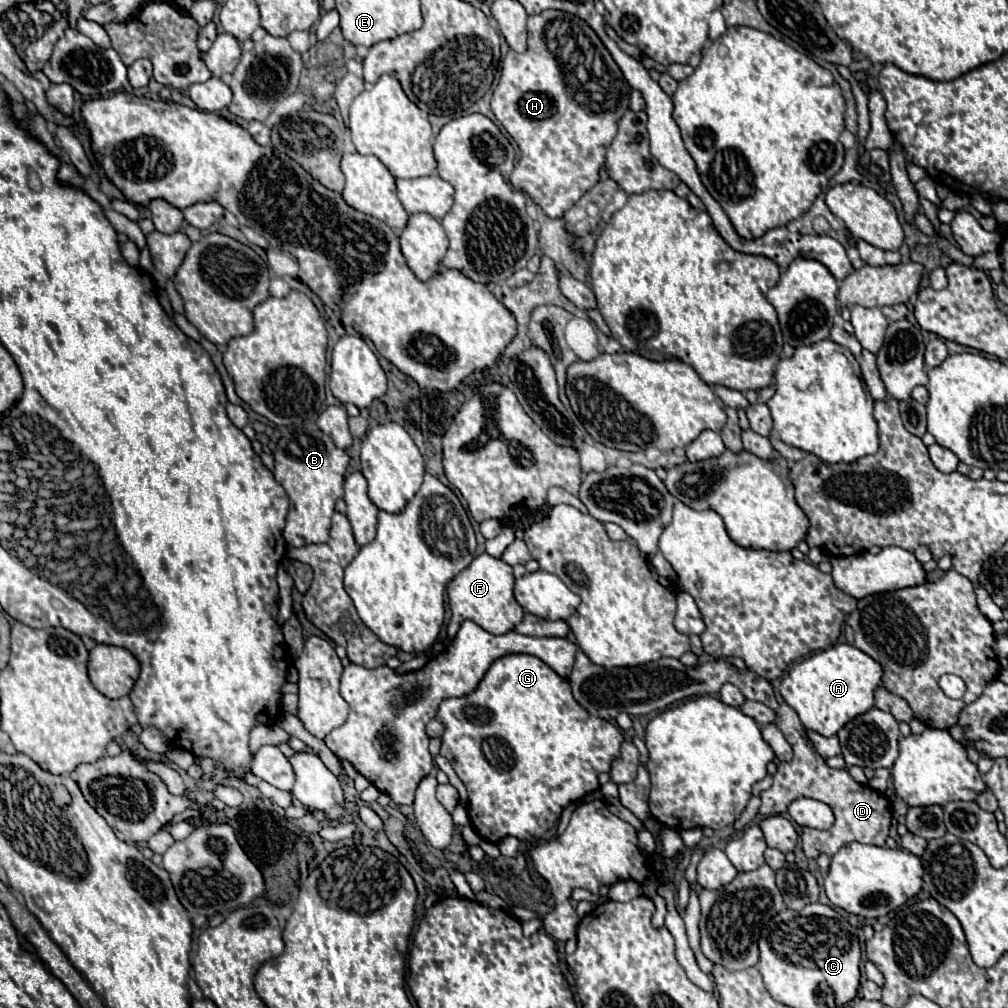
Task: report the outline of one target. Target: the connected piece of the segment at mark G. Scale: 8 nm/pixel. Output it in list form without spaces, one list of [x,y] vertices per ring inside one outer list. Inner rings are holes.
[[[509,654],[503,656],[499,660],[495,660],[491,664],[491,668],[487,670],[485,678],[481,680],[481,684],[477,686],[477,690],[469,696],[463,698],[447,698],[441,702],[439,706],[439,714],[437,718],[445,724],[445,734],[441,738],[441,754],[451,762],[453,770],[457,772],[457,776],[461,778],[461,782],[465,784],[467,792],[469,792],[469,818],[471,818],[471,826],[479,832],[481,838],[489,840],[489,842],[499,842],[505,836],[515,836],[519,840],[535,840],[541,838],[549,828],[553,828],[559,818],[561,812],[567,804],[581,800],[583,796],[595,792],[599,788],[599,774],[601,772],[609,772],[611,762],[619,756],[619,748],[623,744],[623,734],[621,730],[607,720],[601,720],[593,714],[589,714],[585,708],[581,708],[573,694],[571,694],[571,686],[565,678],[561,678],[555,670],[551,670],[545,662],[541,662],[537,656],[529,656],[529,654]]]

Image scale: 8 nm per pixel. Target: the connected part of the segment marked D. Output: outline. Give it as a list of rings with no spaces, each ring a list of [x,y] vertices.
[[[775,710],[779,720],[777,728],[785,734],[787,742],[793,746],[793,760],[791,762],[781,762],[777,768],[777,774],[773,776],[773,786],[765,792],[761,792],[761,816],[771,816],[771,814],[785,814],[787,804],[795,798],[813,798],[821,800],[827,806],[831,806],[835,814],[835,824],[823,832],[823,844],[805,844],[803,852],[807,858],[817,860],[819,854],[833,856],[841,846],[849,842],[861,842],[861,844],[875,844],[875,846],[885,846],[885,840],[889,836],[889,826],[893,818],[893,808],[891,802],[877,790],[863,786],[855,782],[845,770],[835,770],[825,764],[825,760],[815,752],[811,746],[809,738],[805,736],[805,730],[801,726],[801,720],[795,712],[783,712]]]

